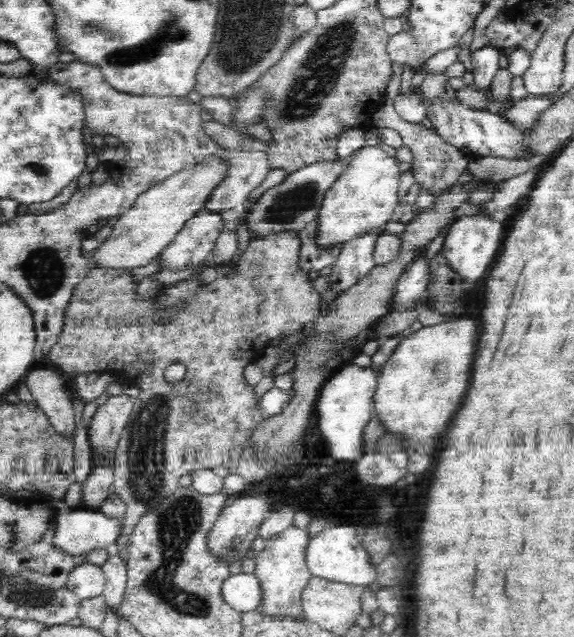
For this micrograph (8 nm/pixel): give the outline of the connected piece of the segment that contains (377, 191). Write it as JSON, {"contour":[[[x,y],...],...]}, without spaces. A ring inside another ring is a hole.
{"contour":[[[379,144],[360,147],[344,161],[344,170],[326,192],[318,216],[317,240],[323,248],[343,245],[344,242],[368,232],[368,229],[385,226],[400,204],[399,161],[390,150]]]}

